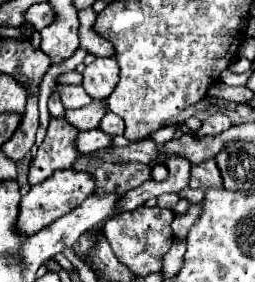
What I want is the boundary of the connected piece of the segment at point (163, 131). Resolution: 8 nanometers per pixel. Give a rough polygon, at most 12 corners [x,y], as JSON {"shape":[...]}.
{"shape":[[174,126],[154,132],[151,138],[159,149],[173,138]]}

